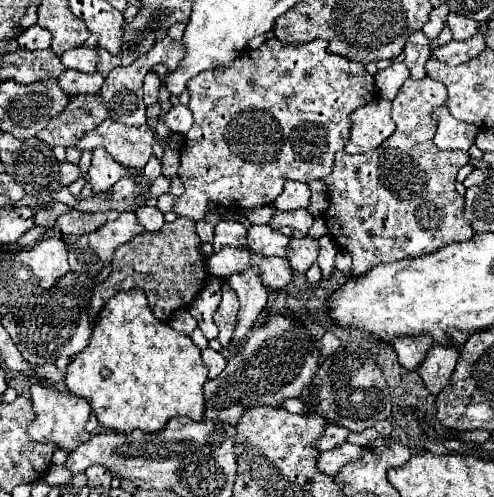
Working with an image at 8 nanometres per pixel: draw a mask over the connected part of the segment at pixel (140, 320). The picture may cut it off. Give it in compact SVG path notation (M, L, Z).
M128 290L116 294L112 300L106 302L104 310L100 312L90 344L72 358L66 372L66 388L80 398L86 398L98 418L98 422L114 432L130 434L132 430L142 432L158 432L164 430L170 418L188 416L192 420L204 420L204 396L202 388L208 380L208 370L202 364L200 350L192 344L192 340L168 324L160 322L146 300L142 290Z

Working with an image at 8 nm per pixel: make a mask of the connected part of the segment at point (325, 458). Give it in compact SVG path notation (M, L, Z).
M344 442L344 446L338 446L336 450L322 452L320 458L318 458L318 468L320 468L324 474L336 476L346 464L360 460L360 458L362 458L362 452L364 452L362 446Z

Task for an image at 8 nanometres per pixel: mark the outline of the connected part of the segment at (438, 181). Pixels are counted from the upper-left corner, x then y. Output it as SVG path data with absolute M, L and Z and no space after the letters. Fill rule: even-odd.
M410 78L402 84L392 100L392 118L396 122L392 138L384 140L376 150L366 154L348 156L344 150L336 152L332 172L322 178L322 182L328 186L326 194L330 198L330 206L324 212L324 222L334 242L338 242L338 246L352 256L352 276L362 276L382 262L432 254L450 242L464 242L474 236L472 226L464 218L464 198L454 190L456 172L470 162L470 154L462 150L442 152L432 142L438 126L432 112L438 106L446 106L446 102L448 92L440 82L434 82L432 78Z

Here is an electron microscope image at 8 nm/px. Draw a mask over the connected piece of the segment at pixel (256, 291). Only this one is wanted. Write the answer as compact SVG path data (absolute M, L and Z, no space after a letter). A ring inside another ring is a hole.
M250 268L248 272L242 274L232 274L228 278L228 284L240 298L240 312L238 312L238 326L234 330L234 344L240 346L242 340L246 338L246 332L254 326L258 314L266 306L266 288L262 286L256 268Z

